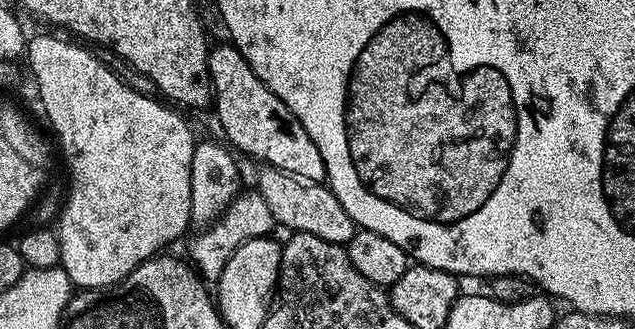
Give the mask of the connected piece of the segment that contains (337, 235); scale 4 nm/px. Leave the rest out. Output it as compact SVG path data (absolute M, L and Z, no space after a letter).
M263 165L258 174L256 192L268 204L268 212L272 212L275 223L279 227L287 226L287 231L308 236L320 236L320 240L328 240L337 246L345 246L352 240L355 224L352 216L344 212L344 204L336 200L329 185L321 182L306 182L294 174L284 172L275 166Z

